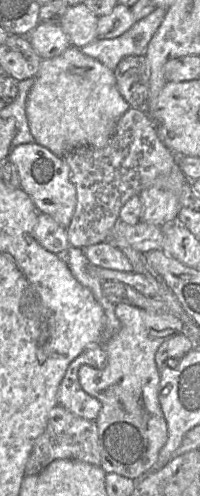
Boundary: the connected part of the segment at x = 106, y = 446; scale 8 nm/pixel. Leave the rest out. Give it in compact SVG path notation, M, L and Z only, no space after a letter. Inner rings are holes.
M123 303L115 306L115 314L121 322L121 328L103 346L107 355L106 367L98 370L82 365L78 371L78 377L82 389L101 403L101 410L96 419L101 467L107 474L116 473L136 480L152 469L168 439L167 423L158 397L160 370L156 366L155 354L165 341L181 333L183 322L171 313L155 314Z

